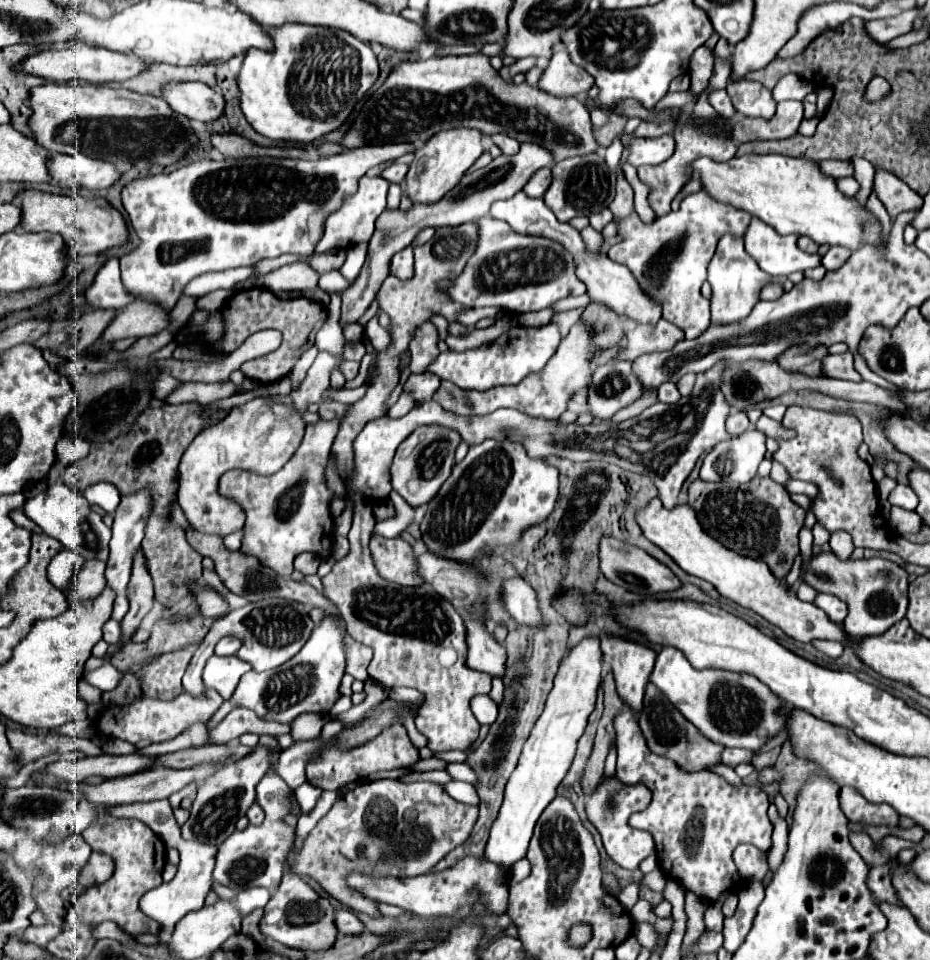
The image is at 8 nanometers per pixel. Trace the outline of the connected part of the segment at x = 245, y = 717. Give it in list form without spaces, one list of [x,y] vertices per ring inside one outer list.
[[[233,707],[233,711],[215,727],[209,731],[213,745],[229,743],[231,739],[237,739],[243,733],[257,733],[257,735],[279,735],[289,733],[289,725],[281,725],[277,721],[265,721],[255,715],[255,711],[247,707]]]

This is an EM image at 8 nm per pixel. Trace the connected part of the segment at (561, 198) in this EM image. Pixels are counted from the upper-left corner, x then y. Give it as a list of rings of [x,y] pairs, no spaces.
[[[597,153],[591,155],[579,155],[571,159],[563,159],[551,167],[553,171],[553,181],[549,189],[545,191],[543,199],[547,207],[557,215],[559,221],[569,221],[579,215],[593,215],[597,211],[603,211],[611,205],[615,199],[615,183],[617,177],[615,173],[603,163],[603,191],[601,191],[601,157]]]

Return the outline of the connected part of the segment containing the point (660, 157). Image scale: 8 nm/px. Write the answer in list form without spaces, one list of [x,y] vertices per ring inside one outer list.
[[[623,135],[621,143],[629,147],[627,163],[633,167],[641,165],[659,165],[665,159],[669,159],[675,151],[675,139],[671,135],[663,135],[657,139],[643,139],[633,135]]]

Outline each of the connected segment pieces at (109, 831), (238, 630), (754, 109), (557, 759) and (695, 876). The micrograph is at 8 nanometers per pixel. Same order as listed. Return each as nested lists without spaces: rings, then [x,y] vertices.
[[[103,819],[99,827],[91,827],[91,831],[83,833],[85,841],[95,851],[109,853],[115,859],[115,871],[109,881],[89,887],[75,903],[75,911],[79,911],[79,917],[83,923],[101,923],[101,921],[115,921],[121,929],[125,929],[131,937],[137,933],[157,933],[159,927],[155,927],[153,919],[147,919],[139,911],[139,899],[143,893],[147,893],[153,887],[159,887],[163,883],[161,871],[165,867],[165,845],[143,821],[139,819]]]
[[[261,599],[257,603],[247,603],[245,607],[235,609],[231,613],[227,613],[223,619],[217,619],[213,623],[213,627],[209,629],[205,639],[195,649],[195,655],[193,655],[187,671],[185,671],[185,677],[183,677],[183,687],[193,697],[199,697],[199,695],[205,693],[205,685],[201,681],[203,665],[211,657],[217,641],[227,637],[227,635],[241,639],[243,645],[241,645],[239,651],[241,651],[243,661],[247,661],[257,671],[269,671],[269,669],[275,669],[275,667],[283,665],[293,655],[297,655],[299,649],[307,643],[311,631],[313,631],[313,621],[311,621],[305,605],[301,605],[297,601]]]
[[[751,81],[729,83],[727,93],[733,101],[733,107],[743,117],[771,119],[775,115],[775,101],[771,97],[771,91],[765,89],[761,83],[751,83]]]
[[[587,635],[561,659],[559,671],[555,675],[555,685],[547,697],[545,711],[535,723],[531,737],[527,739],[519,765],[507,781],[505,799],[501,811],[491,827],[491,837],[487,841],[485,859],[499,865],[503,871],[511,869],[519,859],[525,857],[533,827],[541,817],[543,809],[555,799],[555,789],[565,777],[579,737],[585,731],[587,717],[595,709],[597,689],[601,685],[603,671],[603,651],[599,647],[599,637]]]
[[[625,705],[617,715],[615,715],[615,733],[617,733],[617,777],[627,783],[643,783],[651,789],[653,799],[645,811],[639,811],[631,815],[629,823],[631,827],[649,831],[655,839],[657,847],[657,857],[659,857],[659,867],[665,877],[681,881],[685,889],[691,889],[697,893],[701,899],[717,899],[723,891],[735,887],[733,879],[737,879],[737,869],[733,865],[731,853],[739,843],[751,843],[759,847],[761,851],[769,851],[771,847],[771,823],[767,819],[767,807],[769,799],[759,787],[733,787],[729,785],[723,777],[719,777],[713,771],[697,771],[697,773],[687,773],[679,769],[671,759],[659,757],[651,751],[647,751],[645,737],[641,735],[639,723],[637,723],[637,713]]]

